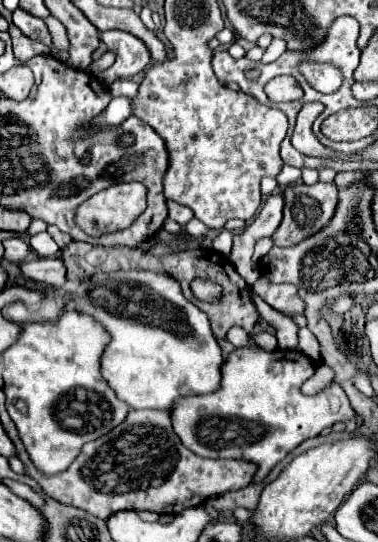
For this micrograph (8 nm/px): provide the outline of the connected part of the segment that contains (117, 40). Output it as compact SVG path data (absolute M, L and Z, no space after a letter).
M107 30L107 32L101 32L101 40L117 56L115 64L103 72L111 80L135 76L151 64L151 54L147 52L147 46L133 34L127 34L123 30Z

